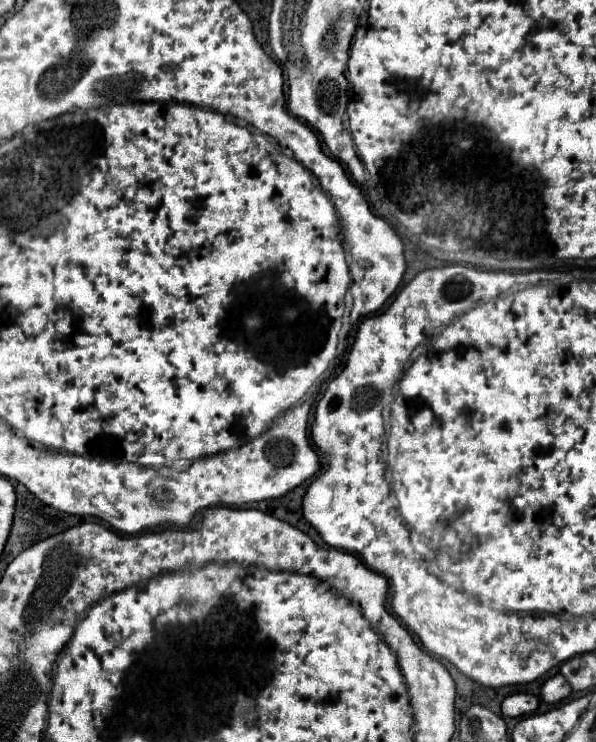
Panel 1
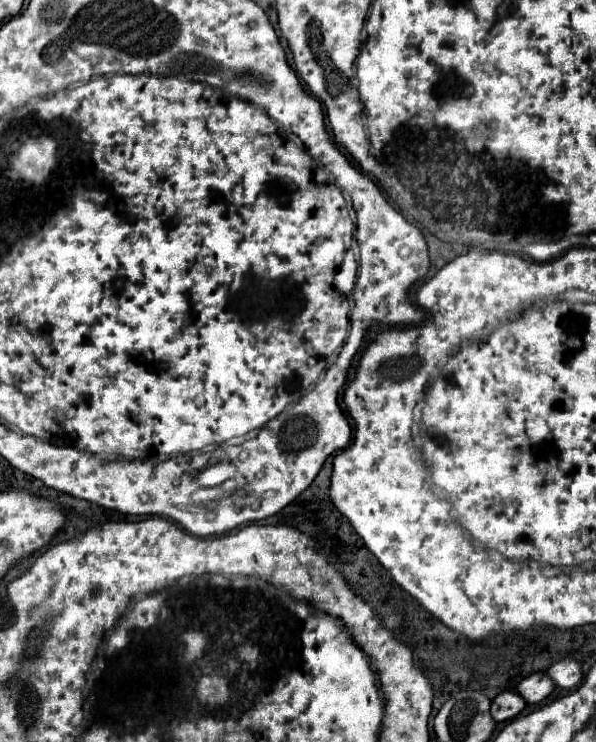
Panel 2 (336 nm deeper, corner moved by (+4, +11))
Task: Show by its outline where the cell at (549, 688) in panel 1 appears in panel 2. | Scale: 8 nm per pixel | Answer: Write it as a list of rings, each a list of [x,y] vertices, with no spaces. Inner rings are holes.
[[[533,673],[529,677],[525,677],[519,685],[517,685],[517,693],[527,701],[527,703],[541,703],[547,695],[551,695],[551,691],[555,689],[553,679],[549,679],[547,673]]]

